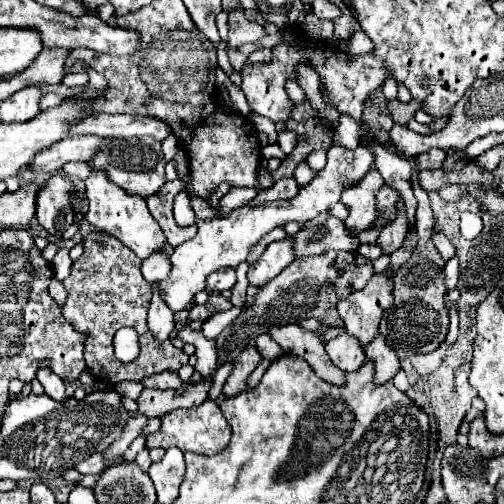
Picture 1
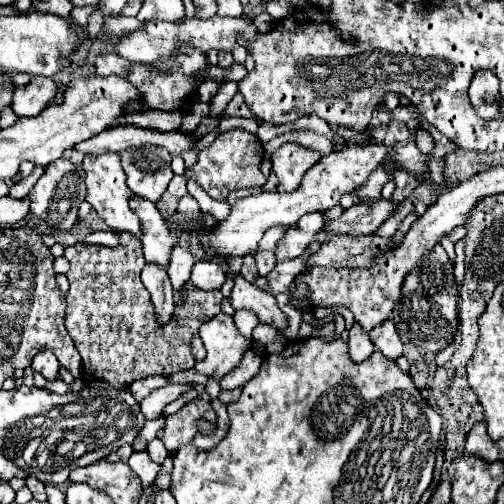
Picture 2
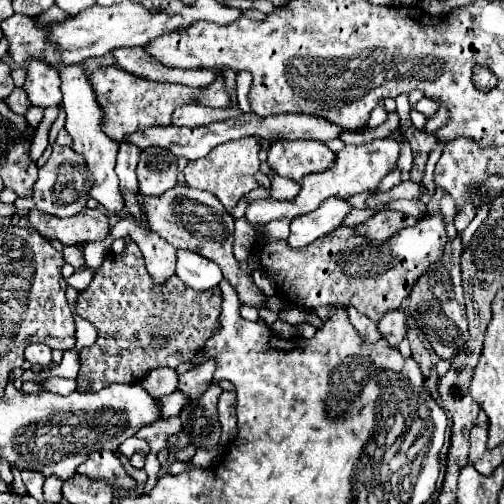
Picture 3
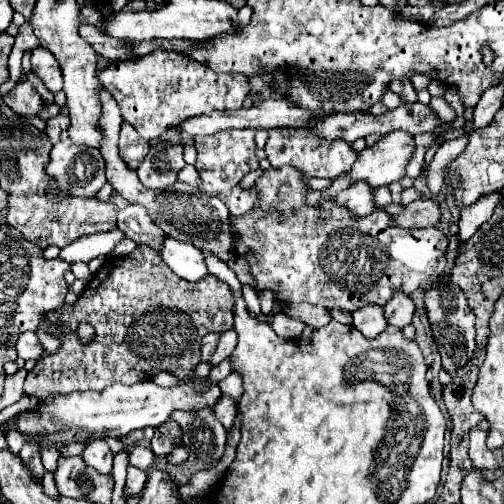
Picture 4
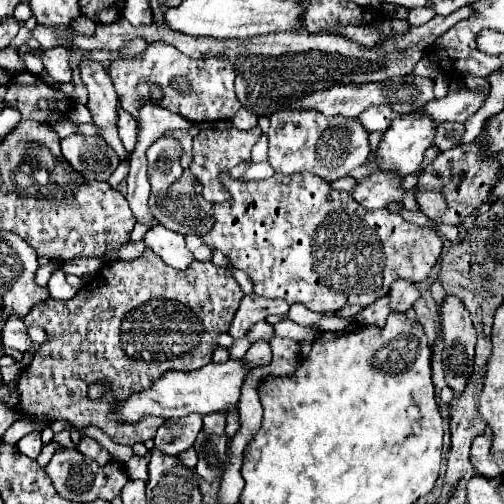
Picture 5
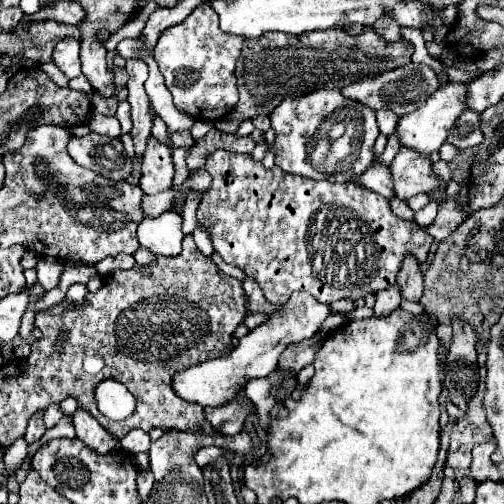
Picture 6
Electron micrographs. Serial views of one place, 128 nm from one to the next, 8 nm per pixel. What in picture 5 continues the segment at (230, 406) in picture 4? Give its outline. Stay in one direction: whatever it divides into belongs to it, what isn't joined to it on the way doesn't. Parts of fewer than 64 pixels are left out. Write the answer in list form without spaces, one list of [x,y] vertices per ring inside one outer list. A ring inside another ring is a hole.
[[[208,414],[204,416],[204,426],[202,432],[204,436],[212,436],[212,434],[224,434],[224,426],[226,426],[226,414]]]

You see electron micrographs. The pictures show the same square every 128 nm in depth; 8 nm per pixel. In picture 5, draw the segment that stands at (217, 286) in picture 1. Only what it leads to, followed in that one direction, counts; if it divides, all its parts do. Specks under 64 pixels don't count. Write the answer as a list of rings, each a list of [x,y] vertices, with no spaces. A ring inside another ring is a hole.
[[[156,224],[146,232],[144,244],[176,270],[186,270],[188,264],[194,260],[192,252],[184,244],[184,236],[164,228],[162,224]]]

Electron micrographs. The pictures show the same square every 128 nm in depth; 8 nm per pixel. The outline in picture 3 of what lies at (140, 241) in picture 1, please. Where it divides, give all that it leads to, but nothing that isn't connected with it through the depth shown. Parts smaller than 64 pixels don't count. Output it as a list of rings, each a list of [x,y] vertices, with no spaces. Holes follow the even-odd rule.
[[[60,64],[58,72],[62,80],[60,88],[64,94],[62,106],[66,110],[66,130],[72,136],[72,148],[86,158],[88,168],[94,174],[94,186],[90,190],[90,196],[96,198],[108,212],[118,214],[124,206],[124,198],[120,196],[120,188],[118,188],[118,176],[114,172],[118,142],[104,134],[104,128],[102,128],[104,112],[96,100],[96,94],[92,92],[92,84],[90,84],[90,78],[86,76],[84,66],[82,64],[70,64],[70,66]]]

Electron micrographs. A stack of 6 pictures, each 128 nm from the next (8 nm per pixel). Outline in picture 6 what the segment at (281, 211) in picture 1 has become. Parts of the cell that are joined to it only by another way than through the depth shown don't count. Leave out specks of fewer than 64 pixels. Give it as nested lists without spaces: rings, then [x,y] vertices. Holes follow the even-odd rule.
[[[444,82],[436,88],[434,96],[430,96],[426,100],[426,104],[422,108],[418,108],[416,112],[412,114],[406,114],[400,118],[398,122],[398,136],[400,136],[400,142],[408,148],[416,148],[420,154],[424,156],[430,156],[432,152],[436,152],[442,142],[448,138],[448,132],[452,128],[452,124],[456,124],[456,120],[460,118],[460,112],[464,112],[464,100],[468,98],[468,82]]]

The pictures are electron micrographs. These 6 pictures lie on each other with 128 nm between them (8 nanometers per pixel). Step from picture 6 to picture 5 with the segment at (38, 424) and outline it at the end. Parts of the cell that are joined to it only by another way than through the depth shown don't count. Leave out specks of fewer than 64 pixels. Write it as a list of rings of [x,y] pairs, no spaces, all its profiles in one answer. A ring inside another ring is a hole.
[[[34,430],[34,432],[26,434],[26,436],[22,436],[22,438],[20,438],[20,442],[18,442],[16,446],[18,446],[18,450],[20,450],[24,456],[28,456],[28,458],[32,458],[32,460],[36,460],[36,458],[38,458],[38,454],[40,454],[40,450],[42,450],[40,430]]]

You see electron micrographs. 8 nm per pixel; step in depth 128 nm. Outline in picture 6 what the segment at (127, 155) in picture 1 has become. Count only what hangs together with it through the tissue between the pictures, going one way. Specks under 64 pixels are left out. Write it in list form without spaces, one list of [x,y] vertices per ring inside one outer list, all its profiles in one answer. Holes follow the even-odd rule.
[[[154,136],[148,138],[146,152],[142,158],[142,178],[140,188],[146,194],[158,194],[170,188],[174,178],[174,164],[172,164],[172,150],[158,142]]]

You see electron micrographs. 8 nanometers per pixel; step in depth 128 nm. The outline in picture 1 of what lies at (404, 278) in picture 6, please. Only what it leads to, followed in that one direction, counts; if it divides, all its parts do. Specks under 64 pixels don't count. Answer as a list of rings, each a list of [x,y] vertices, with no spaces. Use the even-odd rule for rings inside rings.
[[[376,334],[374,340],[364,346],[364,352],[376,364],[376,382],[378,384],[384,384],[386,380],[394,378],[396,372],[400,370],[400,360],[398,360],[394,348],[390,348],[388,342],[380,334]]]

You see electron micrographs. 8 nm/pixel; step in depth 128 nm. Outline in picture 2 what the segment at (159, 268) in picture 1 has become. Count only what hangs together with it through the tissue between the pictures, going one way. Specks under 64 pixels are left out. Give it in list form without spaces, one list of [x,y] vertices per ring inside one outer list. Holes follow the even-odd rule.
[[[134,194],[130,200],[130,208],[140,218],[140,228],[142,228],[140,240],[144,246],[146,262],[158,262],[166,266],[170,260],[170,252],[176,246],[176,240],[168,232],[160,210],[150,200],[144,200],[142,196]]]

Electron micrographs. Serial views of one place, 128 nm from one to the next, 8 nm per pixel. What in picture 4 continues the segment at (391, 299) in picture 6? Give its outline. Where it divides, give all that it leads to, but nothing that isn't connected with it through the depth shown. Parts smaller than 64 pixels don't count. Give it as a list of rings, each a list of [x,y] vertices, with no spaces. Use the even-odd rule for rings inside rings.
[[[366,304],[364,308],[356,310],[352,316],[354,316],[352,322],[354,328],[358,328],[366,338],[376,338],[388,326],[388,322],[384,320],[384,312],[378,304]]]

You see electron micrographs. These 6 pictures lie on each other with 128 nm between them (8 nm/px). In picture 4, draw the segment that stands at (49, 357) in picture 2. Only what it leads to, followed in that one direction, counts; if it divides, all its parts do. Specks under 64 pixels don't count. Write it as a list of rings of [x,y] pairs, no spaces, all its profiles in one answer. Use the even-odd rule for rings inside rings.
[[[22,332],[18,336],[16,352],[18,352],[18,356],[22,360],[38,360],[44,354],[44,350],[42,350],[42,346],[40,346],[40,342],[38,342],[34,332]]]

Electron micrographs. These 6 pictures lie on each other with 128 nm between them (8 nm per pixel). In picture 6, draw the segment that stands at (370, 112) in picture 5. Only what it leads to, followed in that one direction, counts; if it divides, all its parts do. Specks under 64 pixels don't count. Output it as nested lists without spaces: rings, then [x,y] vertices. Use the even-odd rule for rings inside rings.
[[[378,110],[376,116],[378,116],[378,128],[380,128],[380,132],[384,136],[390,136],[394,132],[394,128],[396,128],[398,116],[392,114],[392,112],[388,112],[388,110]]]

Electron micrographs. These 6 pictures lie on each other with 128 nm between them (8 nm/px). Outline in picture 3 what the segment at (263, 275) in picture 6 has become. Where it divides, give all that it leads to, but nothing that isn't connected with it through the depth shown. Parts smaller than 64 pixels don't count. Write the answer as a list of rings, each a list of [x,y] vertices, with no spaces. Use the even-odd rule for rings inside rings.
[[[430,214],[410,228],[404,228],[388,244],[368,244],[356,236],[356,226],[342,226],[308,248],[288,248],[288,240],[270,240],[258,248],[262,270],[276,282],[278,296],[300,308],[320,308],[326,304],[354,306],[370,320],[380,320],[410,296],[416,280],[434,264],[448,244],[442,214]]]

